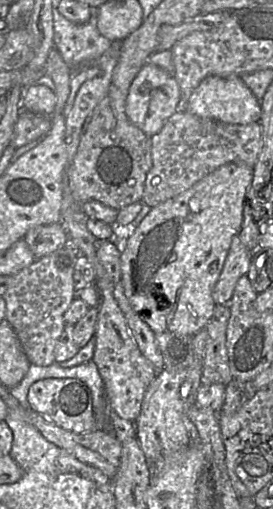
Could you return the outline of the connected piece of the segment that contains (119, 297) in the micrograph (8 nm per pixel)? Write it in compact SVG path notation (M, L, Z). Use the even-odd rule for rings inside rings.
M120 282L115 284L114 297L126 317L128 327L139 350L153 364L155 370L160 372L164 367L164 360L156 343L156 335L142 320L142 318L131 308L128 300L123 294Z

